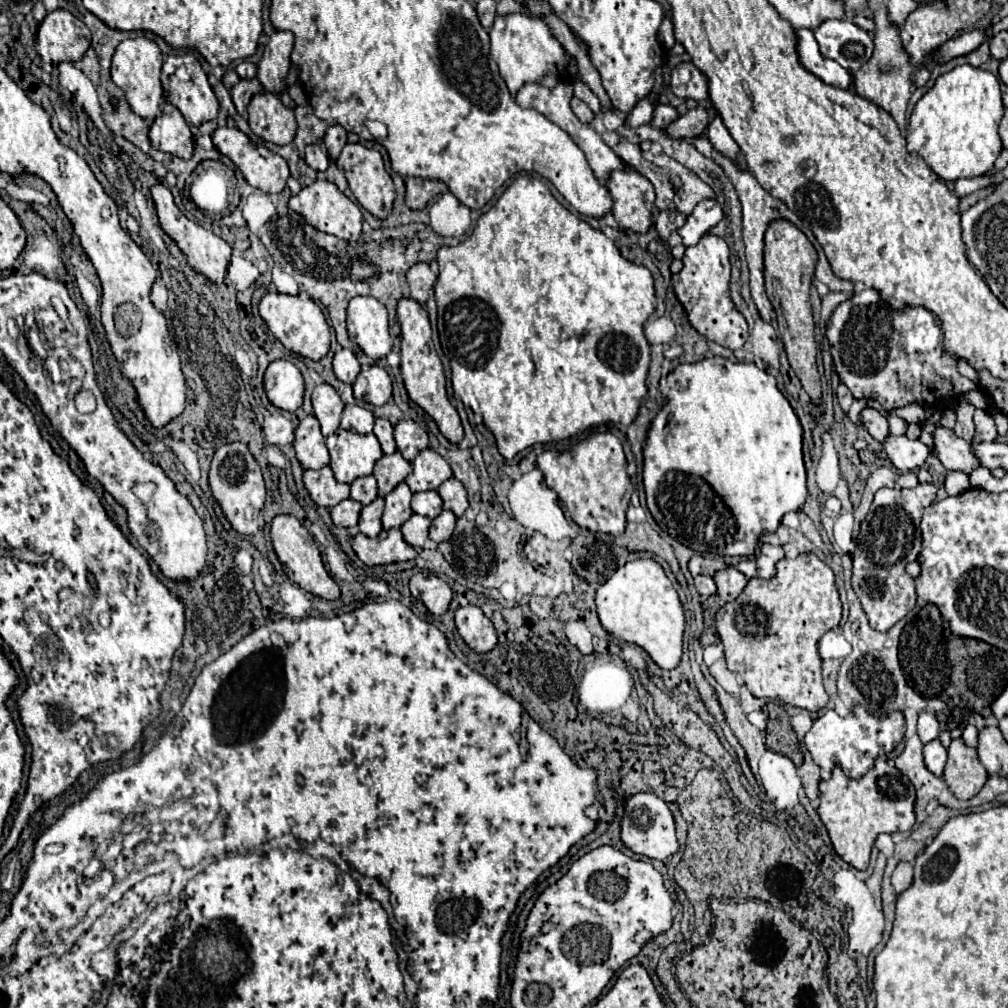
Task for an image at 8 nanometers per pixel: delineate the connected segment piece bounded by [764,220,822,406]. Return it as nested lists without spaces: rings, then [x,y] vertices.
[[[776,220],[766,230],[764,238],[764,276],[766,276],[766,294],[778,314],[778,328],[782,334],[782,342],[788,354],[788,362],[796,376],[802,382],[802,388],[808,392],[810,402],[814,406],[822,400],[820,390],[820,374],[816,368],[816,342],[814,342],[814,318],[810,308],[810,286],[816,266],[816,250],[808,242],[808,238],[788,220]]]

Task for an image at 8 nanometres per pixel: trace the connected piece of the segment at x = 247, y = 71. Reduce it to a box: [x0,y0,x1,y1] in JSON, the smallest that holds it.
[236,62,258,80]

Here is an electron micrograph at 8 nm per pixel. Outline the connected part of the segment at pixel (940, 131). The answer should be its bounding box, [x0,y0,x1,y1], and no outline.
[906,64,1002,180]

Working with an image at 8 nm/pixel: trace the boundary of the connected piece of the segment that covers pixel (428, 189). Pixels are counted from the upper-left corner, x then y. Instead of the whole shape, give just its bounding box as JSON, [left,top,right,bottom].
[406,178,448,210]

